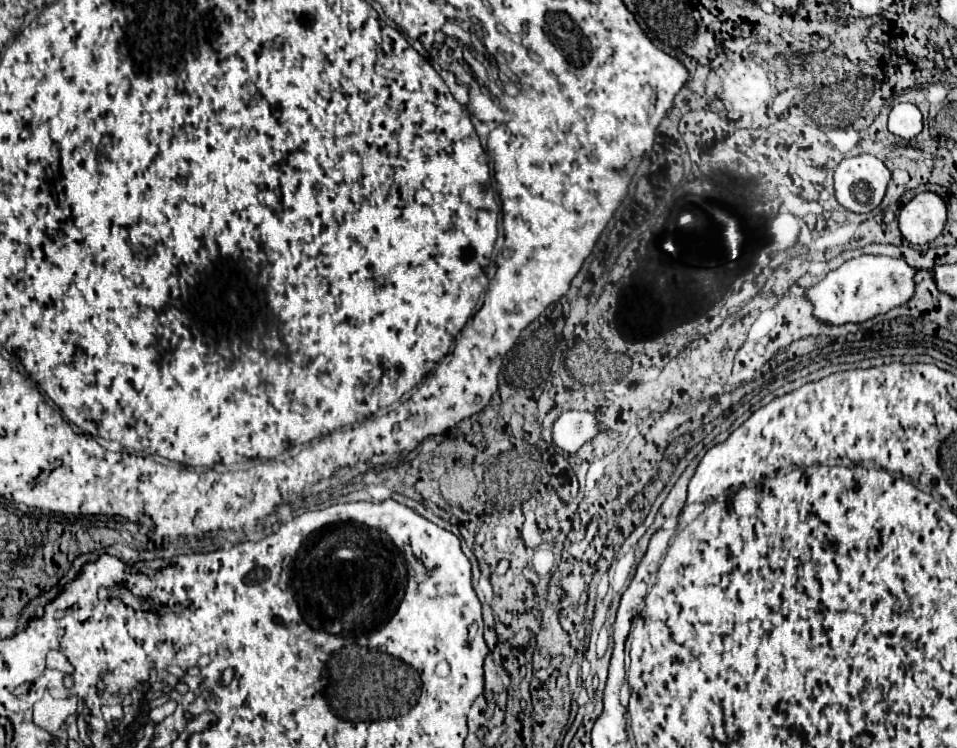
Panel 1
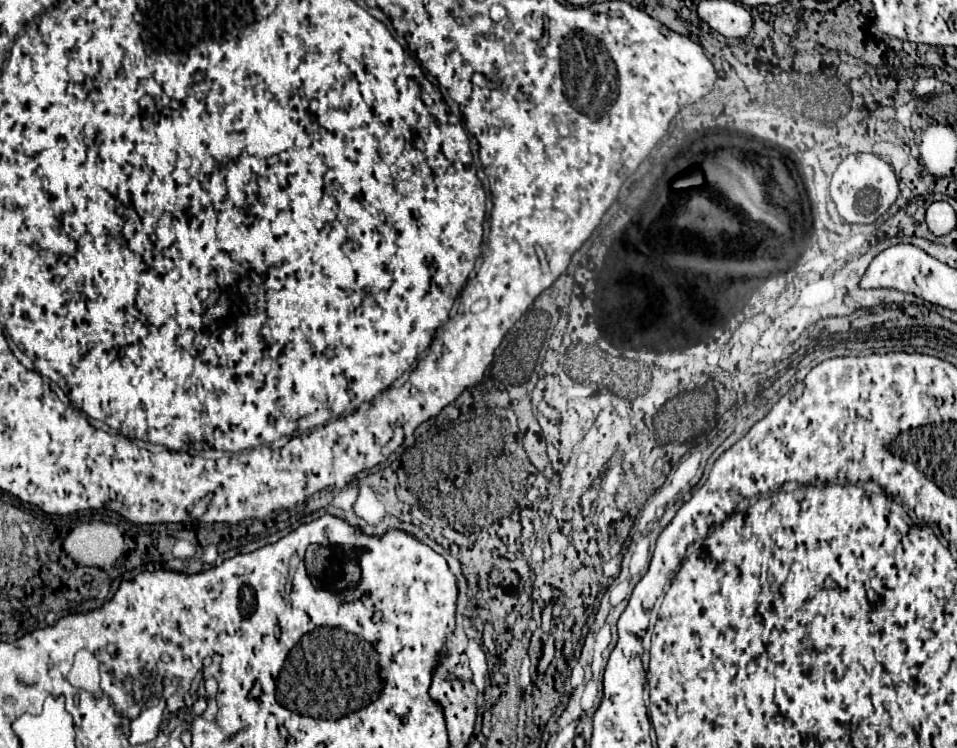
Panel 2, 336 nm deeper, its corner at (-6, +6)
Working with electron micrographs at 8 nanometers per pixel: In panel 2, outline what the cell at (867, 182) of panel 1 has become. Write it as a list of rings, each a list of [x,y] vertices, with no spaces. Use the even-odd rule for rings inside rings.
[[[853,154],[847,156],[835,170],[831,180],[831,198],[843,220],[851,224],[871,224],[883,216],[889,206],[897,200],[899,186],[893,168],[877,158],[875,154]]]

